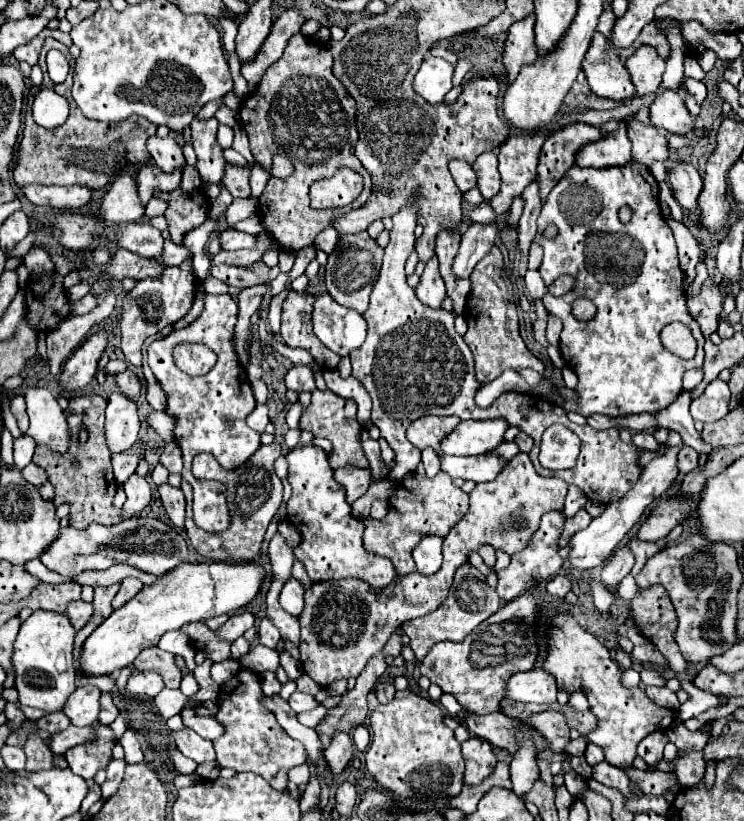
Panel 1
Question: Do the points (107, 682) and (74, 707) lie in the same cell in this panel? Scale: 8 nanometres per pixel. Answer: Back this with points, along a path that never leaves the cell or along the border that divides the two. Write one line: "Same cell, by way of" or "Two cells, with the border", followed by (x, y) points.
Two cells, with the border (76, 687), (82, 687), (82, 685), (91, 685), (95, 688), (98, 688), (102, 693)

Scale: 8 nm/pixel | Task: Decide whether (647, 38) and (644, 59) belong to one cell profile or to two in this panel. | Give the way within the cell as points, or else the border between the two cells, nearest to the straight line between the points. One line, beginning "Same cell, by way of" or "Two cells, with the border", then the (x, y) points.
Two cells, with the border (624, 61), (632, 57), (642, 45), (655, 49), (658, 57), (661, 57), (662, 61), (666, 61)

